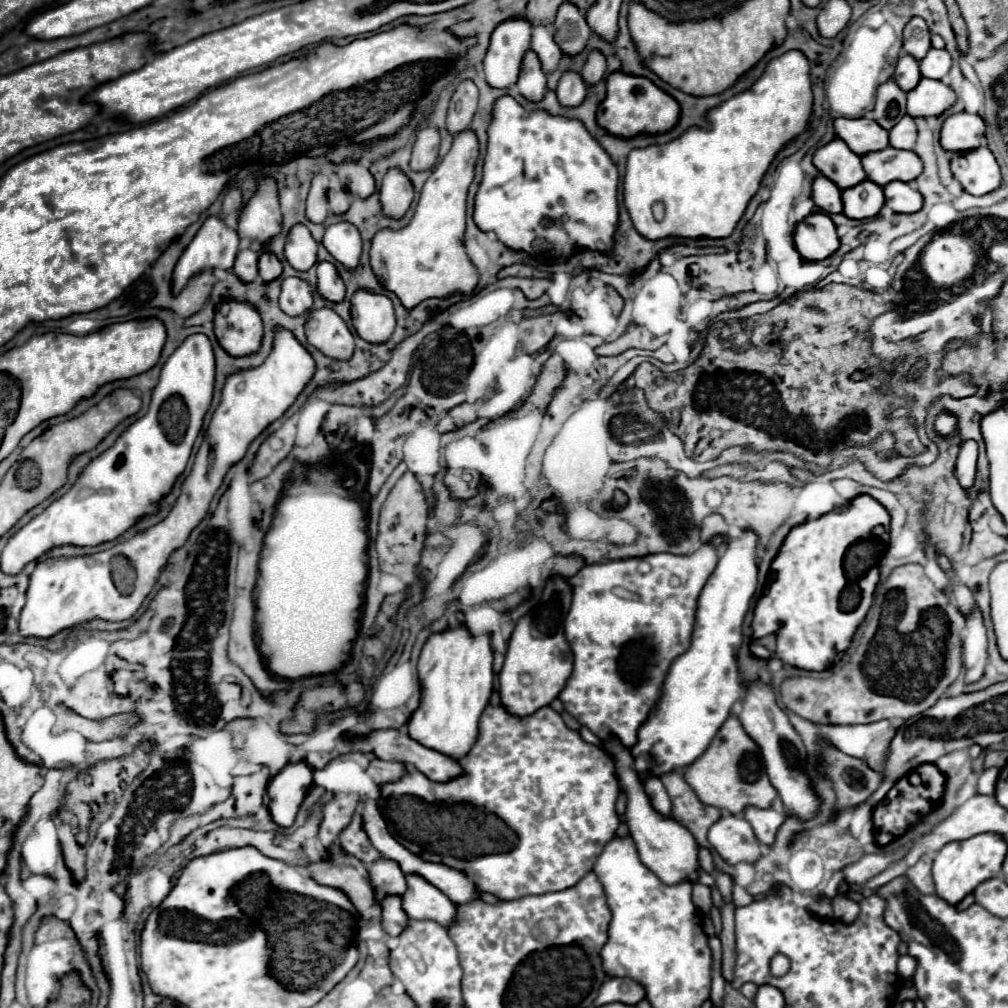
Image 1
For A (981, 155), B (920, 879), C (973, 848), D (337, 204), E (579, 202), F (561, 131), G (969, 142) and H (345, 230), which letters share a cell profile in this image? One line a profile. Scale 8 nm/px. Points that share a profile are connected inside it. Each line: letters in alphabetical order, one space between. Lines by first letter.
A
B
C
D
E F
G
H

